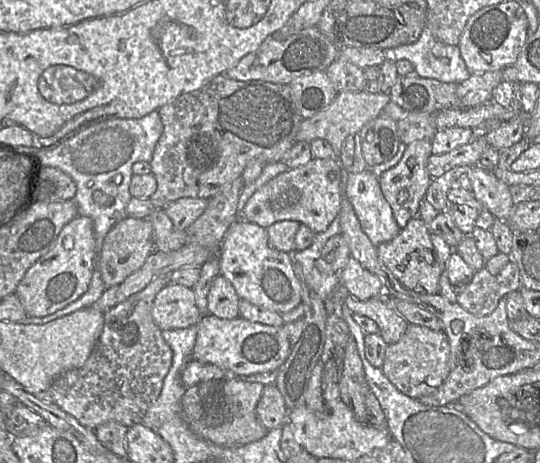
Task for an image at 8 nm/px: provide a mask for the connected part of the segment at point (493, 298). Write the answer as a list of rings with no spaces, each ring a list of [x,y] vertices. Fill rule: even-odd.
[[[511,259],[502,270],[492,275],[486,267],[476,271],[470,284],[457,294],[457,301],[465,310],[475,315],[476,317],[484,317],[491,314],[497,307],[499,301],[515,290],[521,289],[520,273],[517,265]]]

